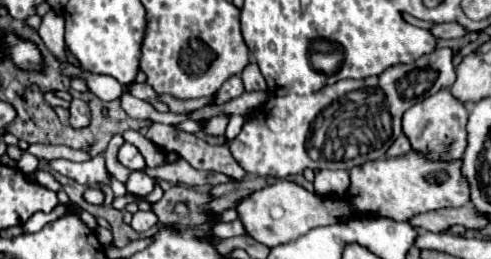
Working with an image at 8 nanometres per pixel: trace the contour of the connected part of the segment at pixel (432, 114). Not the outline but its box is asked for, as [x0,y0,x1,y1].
[403,89,467,161]

